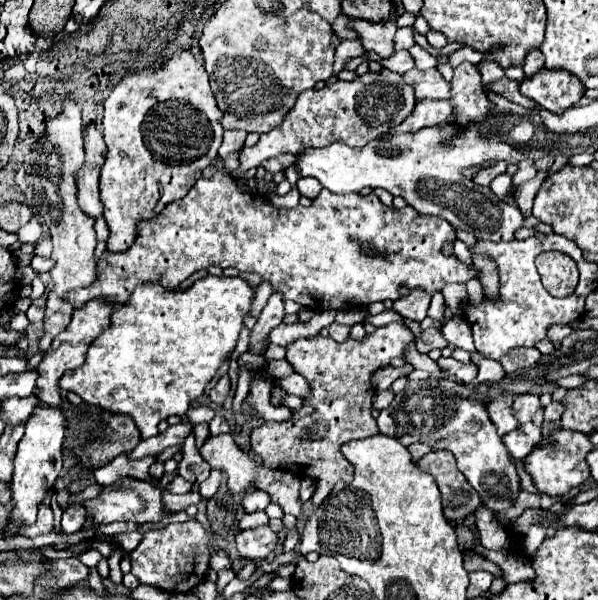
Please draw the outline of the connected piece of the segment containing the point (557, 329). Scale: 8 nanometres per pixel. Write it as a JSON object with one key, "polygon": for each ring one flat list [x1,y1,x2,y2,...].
{"polygon":[[554,324,554,326,550,326,550,328,548,328,548,336,546,336,546,338,548,338,550,342,554,342,554,344,556,344,556,342,562,342,570,332,572,332,572,328,570,328,570,326,566,328,566,326,558,326,558,324]]}

